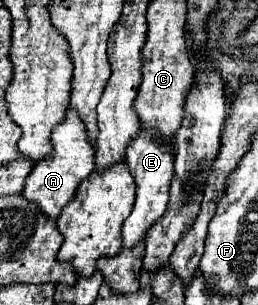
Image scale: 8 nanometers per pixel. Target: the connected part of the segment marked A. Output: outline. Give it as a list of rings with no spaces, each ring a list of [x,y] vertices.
[[[67,107],[65,111],[65,119],[53,129],[51,135],[51,143],[53,143],[53,155],[41,159],[37,165],[33,165],[27,181],[25,181],[25,189],[23,195],[29,201],[35,201],[41,211],[45,215],[49,215],[51,219],[57,219],[61,209],[73,199],[73,195],[77,193],[79,183],[89,177],[89,173],[95,169],[95,147],[89,141],[89,135],[85,135],[85,123],[83,119],[79,119],[79,113],[73,111],[71,107]]]

